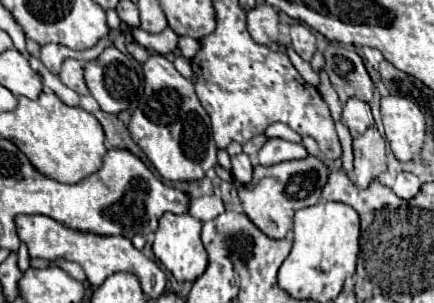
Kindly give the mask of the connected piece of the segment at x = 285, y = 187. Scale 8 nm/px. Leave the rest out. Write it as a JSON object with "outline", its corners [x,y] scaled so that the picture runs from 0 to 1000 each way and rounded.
{"outline":[[[726,515],[643,535],[620,554],[588,548],[583,601],[574,614],[551,614],[551,653],[565,706],[620,785],[657,785],[675,752],[680,693],[721,680],[740,660],[740,634],[753,607],[753,554],[758,548]]]}

